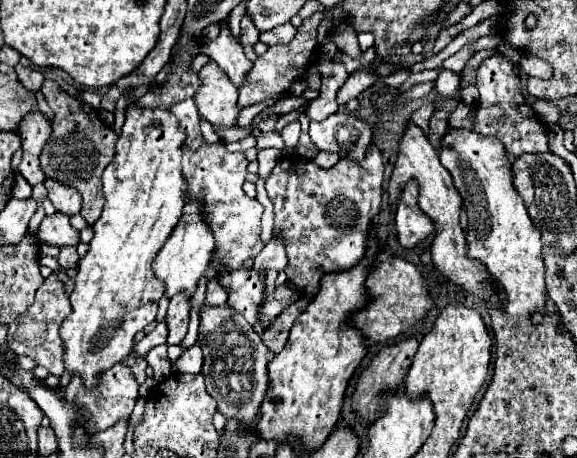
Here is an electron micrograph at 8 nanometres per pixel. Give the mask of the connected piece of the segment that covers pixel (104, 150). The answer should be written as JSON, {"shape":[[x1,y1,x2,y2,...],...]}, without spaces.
{"shape":[[44,80,42,94,50,104,50,108,54,110,54,122,52,122,52,134,40,154,40,166,46,178,58,180,80,192,82,196,80,214,92,226,100,218,102,202,104,202,100,176,102,170,108,166,110,158,114,158,114,146,118,136,110,126,102,122,98,110,64,92,54,80]]}

